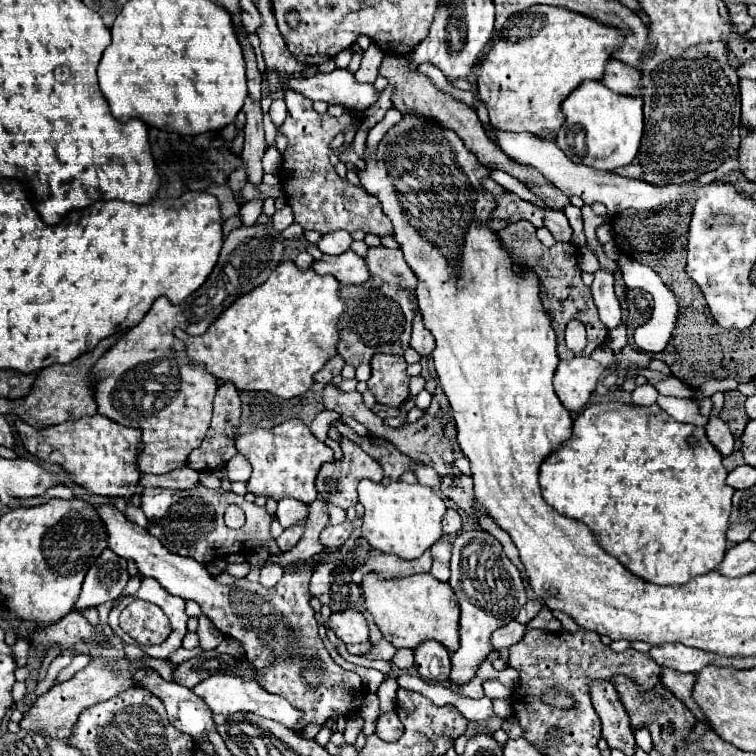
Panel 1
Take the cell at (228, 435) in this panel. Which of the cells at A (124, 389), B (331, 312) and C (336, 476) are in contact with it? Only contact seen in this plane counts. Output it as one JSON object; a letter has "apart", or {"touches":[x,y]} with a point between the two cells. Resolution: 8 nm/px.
{"A":{"touches":[209,424]},"B":{"touches":[231,382]},"C":"apart"}

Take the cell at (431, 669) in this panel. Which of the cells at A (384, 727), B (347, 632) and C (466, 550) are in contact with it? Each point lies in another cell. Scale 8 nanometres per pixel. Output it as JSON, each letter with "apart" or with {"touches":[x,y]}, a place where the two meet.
{"A":"apart","B":"apart","C":{"touches":[451,665]}}

